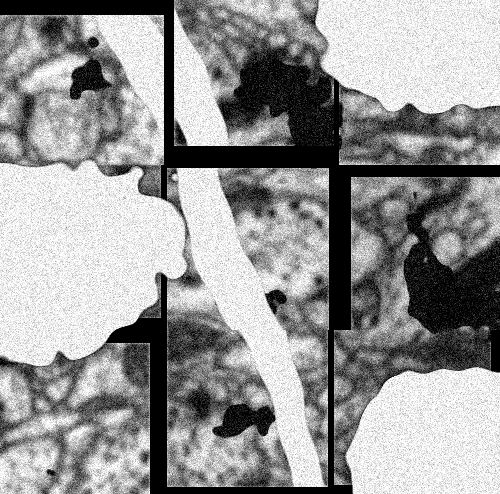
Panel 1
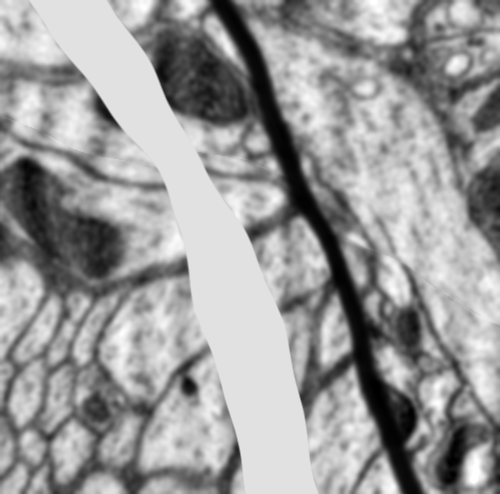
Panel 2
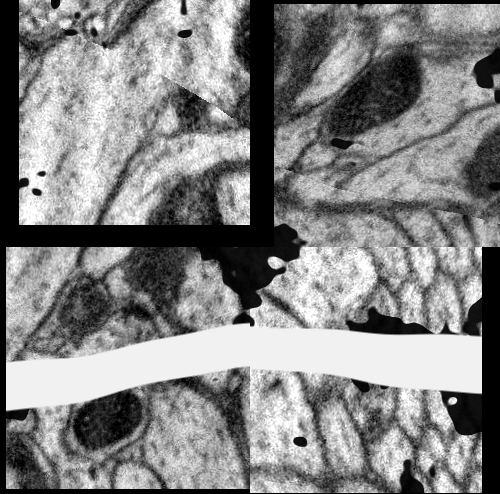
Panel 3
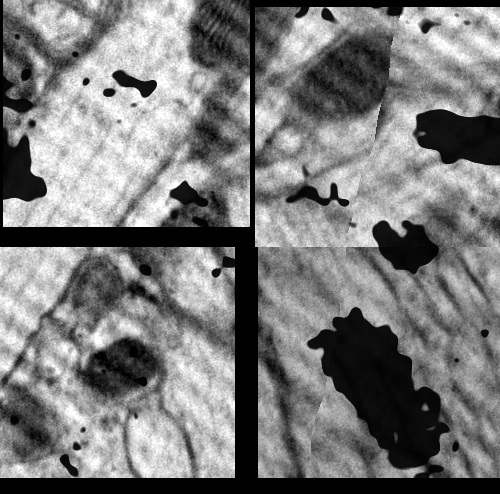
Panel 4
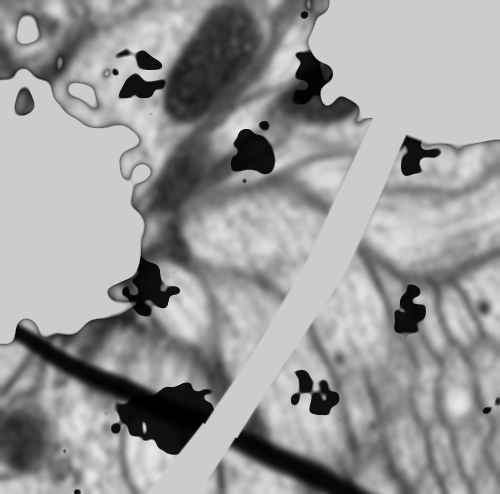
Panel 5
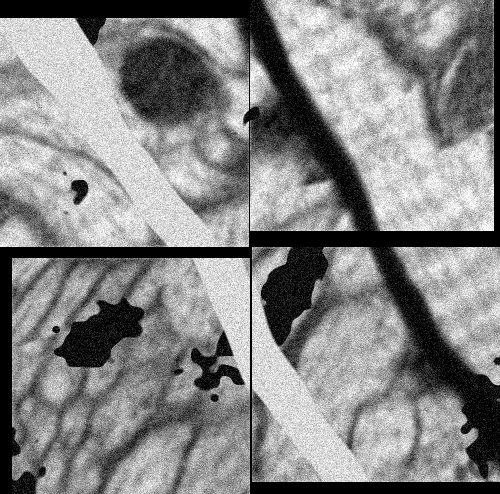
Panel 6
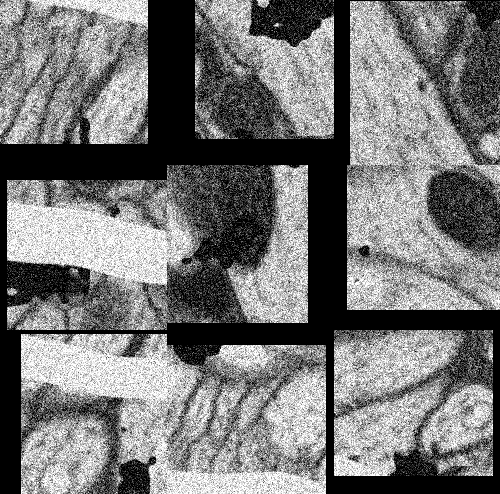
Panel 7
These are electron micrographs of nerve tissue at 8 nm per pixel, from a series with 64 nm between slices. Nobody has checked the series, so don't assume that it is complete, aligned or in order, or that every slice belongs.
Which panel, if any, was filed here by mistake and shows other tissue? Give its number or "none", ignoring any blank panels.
1

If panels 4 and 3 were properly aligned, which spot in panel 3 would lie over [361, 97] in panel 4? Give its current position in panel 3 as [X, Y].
[399, 97]

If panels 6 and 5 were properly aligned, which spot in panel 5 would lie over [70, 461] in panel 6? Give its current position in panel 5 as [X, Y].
[439, 478]

